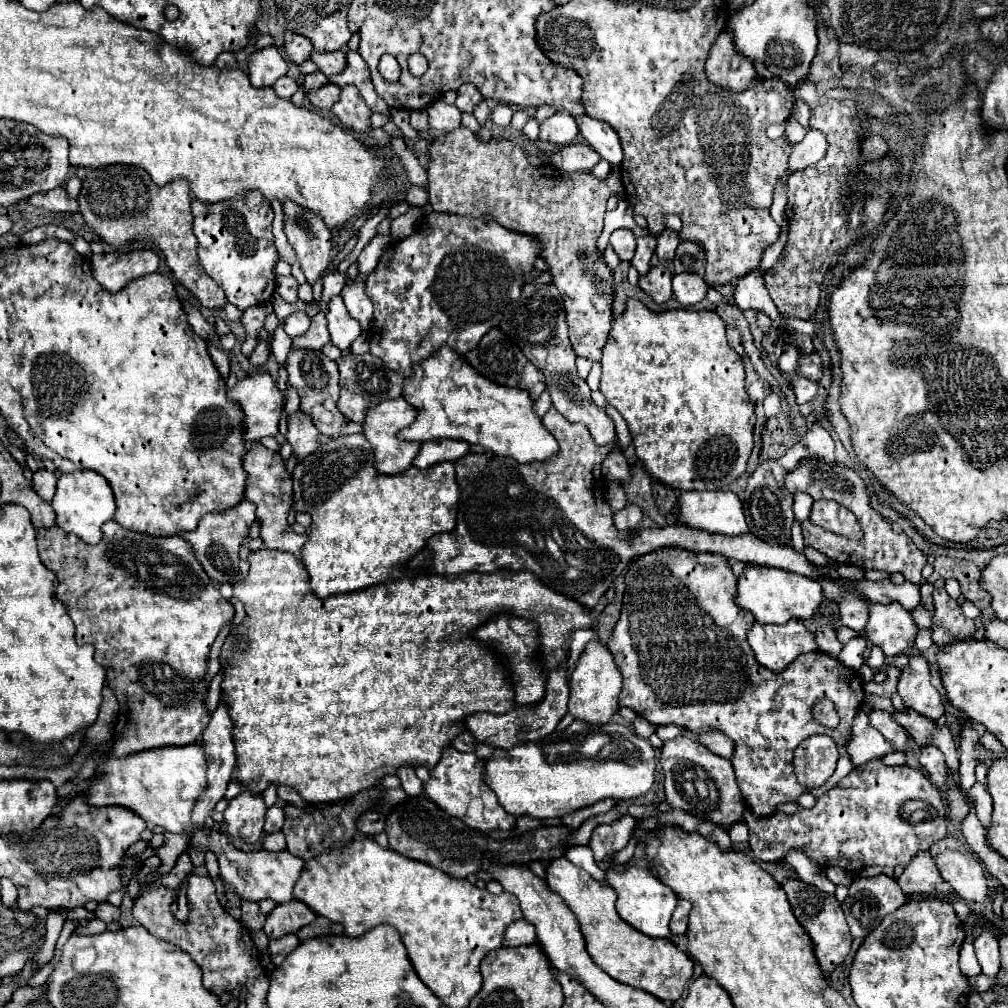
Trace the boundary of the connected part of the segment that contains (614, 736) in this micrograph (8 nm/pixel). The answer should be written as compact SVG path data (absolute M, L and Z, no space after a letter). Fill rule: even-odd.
M574 720L564 732L552 732L540 742L528 742L520 744L512 750L496 750L492 758L486 760L486 784L494 790L500 804L506 808L506 812L514 816L530 814L534 818L562 818L566 814L572 814L580 808L592 806L598 800L614 798L614 800L630 800L644 796L654 782L654 770L656 770L656 752L650 746L648 740L634 734L624 724L584 724L580 720ZM596 734L606 734L608 742L600 748L596 758L584 758L584 742L588 744L588 738Z

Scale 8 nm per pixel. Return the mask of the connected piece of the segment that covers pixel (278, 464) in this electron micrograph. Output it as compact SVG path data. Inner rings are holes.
M264 446L252 448L244 456L244 470L248 472L248 482L246 482L246 494L244 496L256 504L256 516L262 522L260 538L264 540L264 546L274 548L274 550L282 550L282 552L286 550L300 560L302 558L300 550L306 544L308 536L306 534L296 534L288 524L288 512L290 512L290 506L292 506L292 478L288 476L280 454L270 452Z

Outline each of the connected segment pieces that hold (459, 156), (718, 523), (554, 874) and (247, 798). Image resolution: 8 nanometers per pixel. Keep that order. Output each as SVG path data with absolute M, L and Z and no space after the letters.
M464 126L454 128L442 136L442 142L430 146L430 164L428 164L428 194L430 204L436 212L450 212L458 216L492 216L508 230L532 234L544 244L542 258L548 262L552 282L560 290L566 308L566 320L570 326L570 342L578 356L584 356L592 362L602 358L602 346L612 328L612 272L602 262L602 256L596 254L596 240L604 228L606 200L610 194L622 192L620 174L614 170L606 180L594 178L590 172L560 172L552 166L534 168L528 164L526 150L510 140L490 138L486 144L478 142L476 136Z
M716 490L716 492L682 492L680 504L676 506L676 514L680 522L690 528L706 530L710 534L746 534L748 524L744 516L744 506L740 498L730 490Z
M558 858L548 864L546 886L556 892L580 920L590 956L614 980L640 988L666 1004L674 1004L682 996L686 982L692 978L694 972L692 960L668 938L656 940L644 936L642 932L636 932L630 924L620 920L614 908L616 892L612 888L602 888L586 870L574 866L568 858Z
M240 792L230 800L230 806L224 812L224 820L228 824L228 834L234 840L244 840L246 844L254 844L264 826L264 798L252 796L252 792Z

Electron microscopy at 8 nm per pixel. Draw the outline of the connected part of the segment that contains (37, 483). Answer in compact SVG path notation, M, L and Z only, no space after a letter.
M36 470L32 480L34 480L34 488L40 494L40 498L44 498L46 502L52 500L54 490L56 490L56 476L48 470Z

